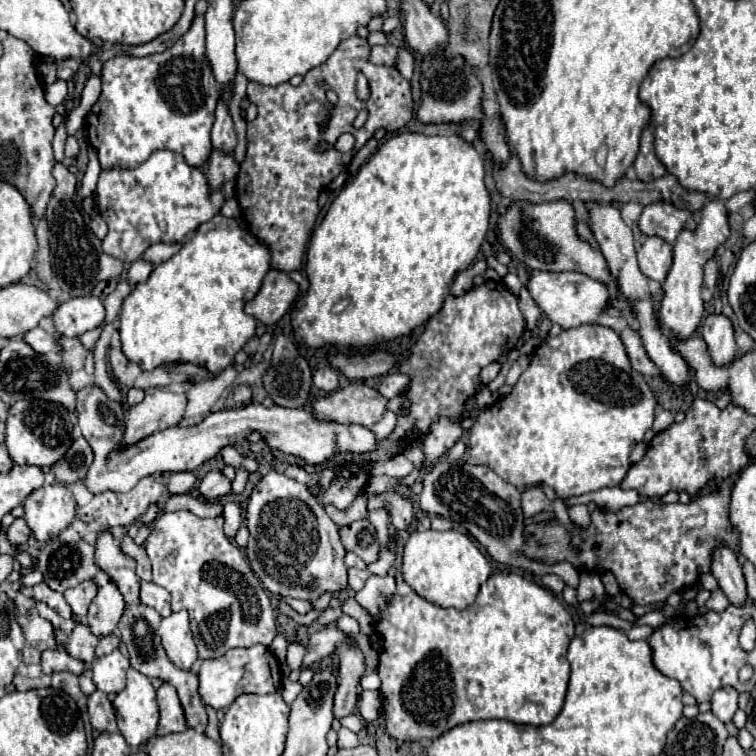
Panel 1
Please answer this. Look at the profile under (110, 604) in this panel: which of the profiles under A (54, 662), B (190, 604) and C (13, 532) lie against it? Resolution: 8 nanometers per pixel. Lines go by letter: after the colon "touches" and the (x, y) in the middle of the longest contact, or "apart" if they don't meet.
A: apart
B: apart
C: apart

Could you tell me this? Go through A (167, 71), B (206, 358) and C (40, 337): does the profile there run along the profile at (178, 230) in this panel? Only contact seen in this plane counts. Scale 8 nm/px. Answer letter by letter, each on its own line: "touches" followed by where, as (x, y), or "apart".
A: touches (150, 155)
B: touches (200, 224)
C: apart

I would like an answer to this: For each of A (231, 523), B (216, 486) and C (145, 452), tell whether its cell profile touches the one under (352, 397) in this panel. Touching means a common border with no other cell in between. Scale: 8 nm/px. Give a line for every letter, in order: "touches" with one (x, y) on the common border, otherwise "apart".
A: apart
B: apart
C: touches (336, 421)

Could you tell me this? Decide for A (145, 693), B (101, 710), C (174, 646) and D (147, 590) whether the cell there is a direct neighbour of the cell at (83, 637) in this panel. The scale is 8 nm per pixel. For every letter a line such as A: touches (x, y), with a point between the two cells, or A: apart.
A: apart
B: apart
C: apart
D: apart

